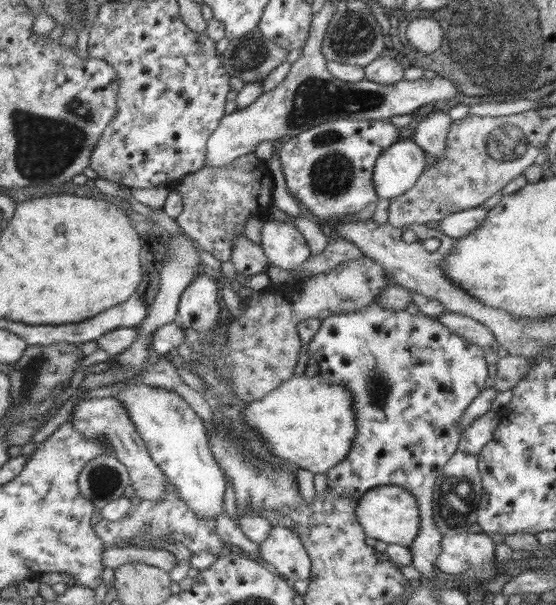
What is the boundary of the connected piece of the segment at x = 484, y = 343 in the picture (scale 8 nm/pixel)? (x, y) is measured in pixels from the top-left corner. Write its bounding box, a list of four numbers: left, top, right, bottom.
[434,311,496,350]

